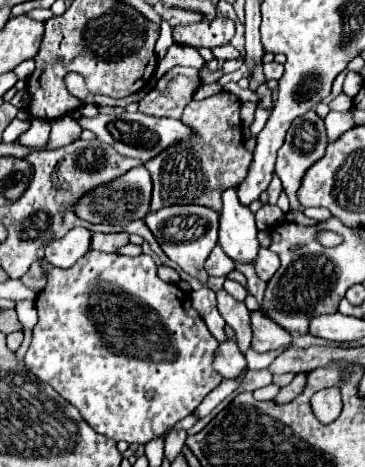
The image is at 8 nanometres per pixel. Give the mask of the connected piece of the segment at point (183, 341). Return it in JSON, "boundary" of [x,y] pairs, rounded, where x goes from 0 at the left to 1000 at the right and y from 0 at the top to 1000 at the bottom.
{"boundary":[[[238,537],[200,572],[156,576],[112,555],[129,580],[129,610],[96,653],[107,692],[68,760],[68,786],[134,820],[178,859],[216,876],[222,893],[266,927],[397,953],[452,927],[578,842],[611,807],[584,794],[589,722],[551,675],[529,662],[523,636],[485,610],[430,593],[425,559],[408,546],[337,550],[321,542]]]}

